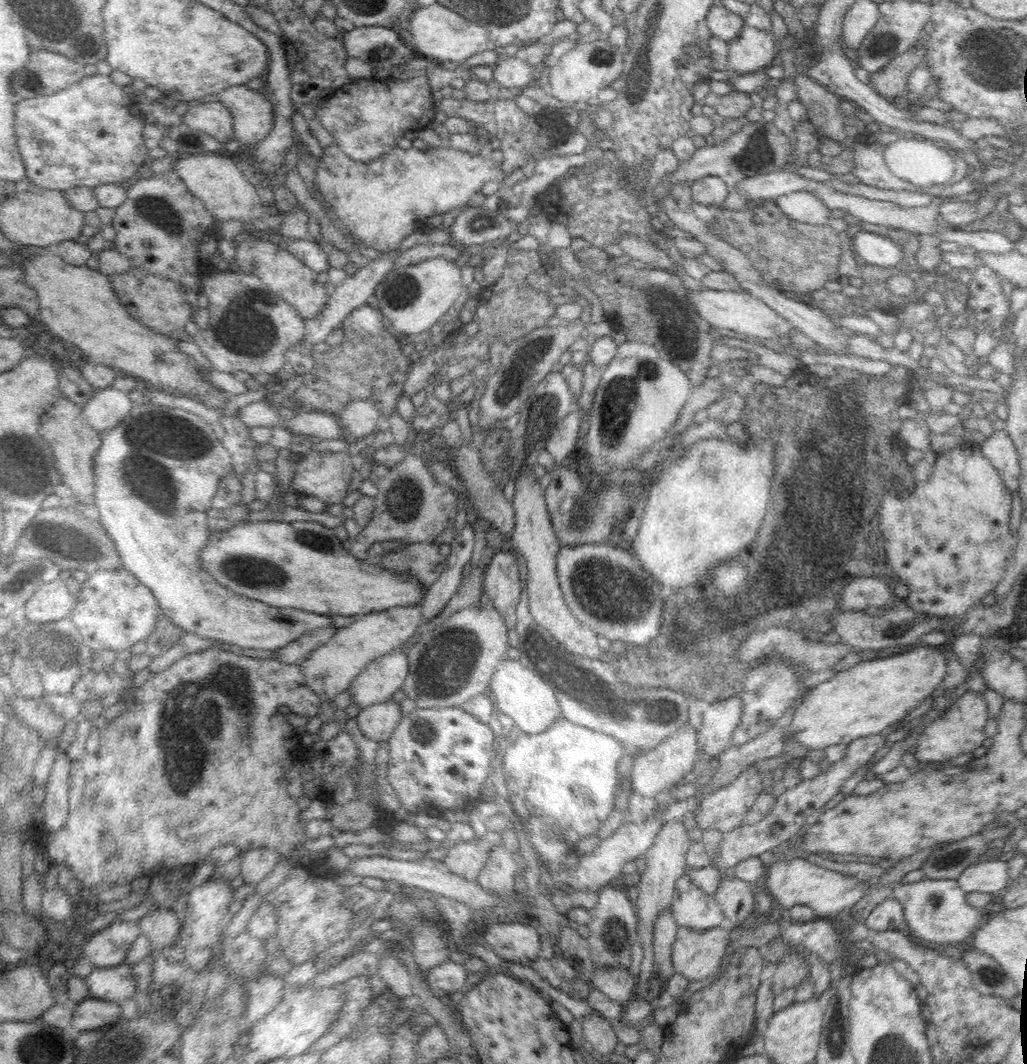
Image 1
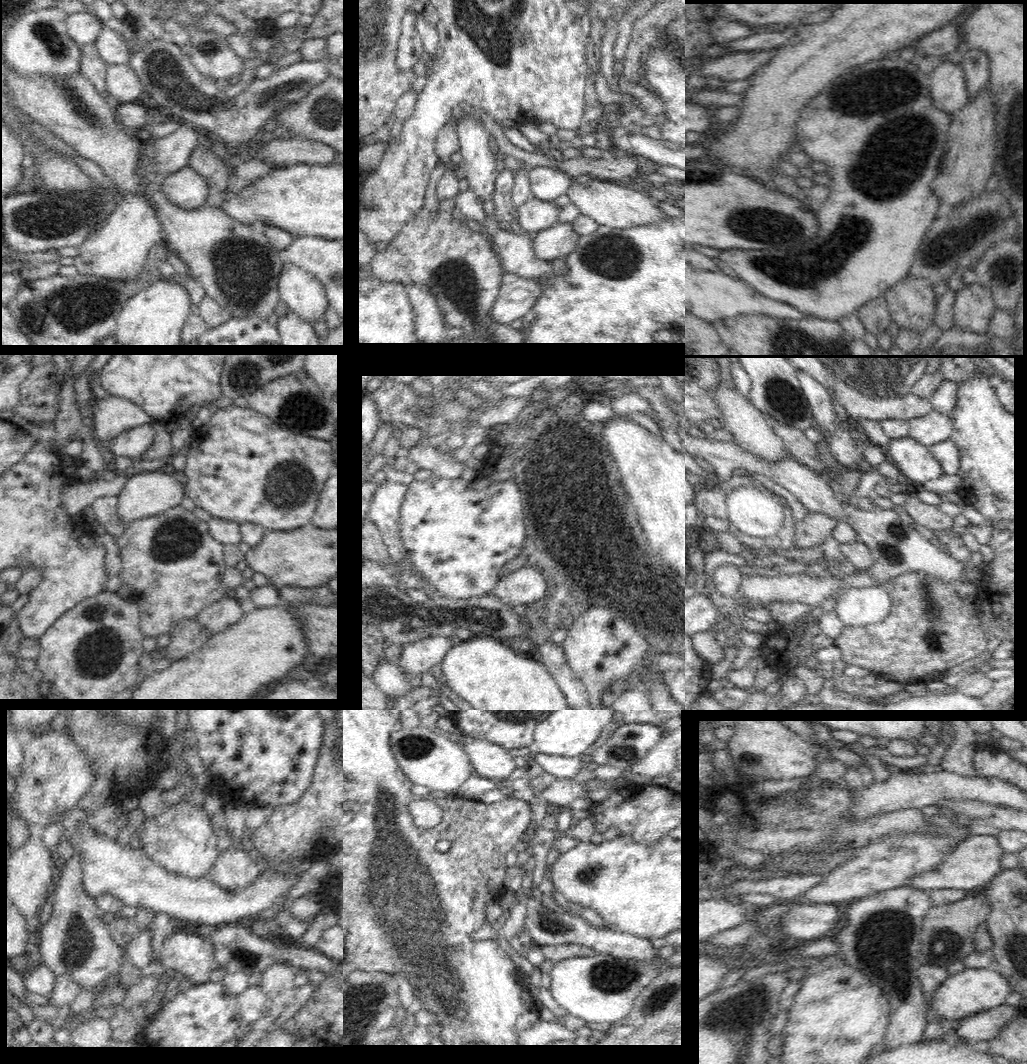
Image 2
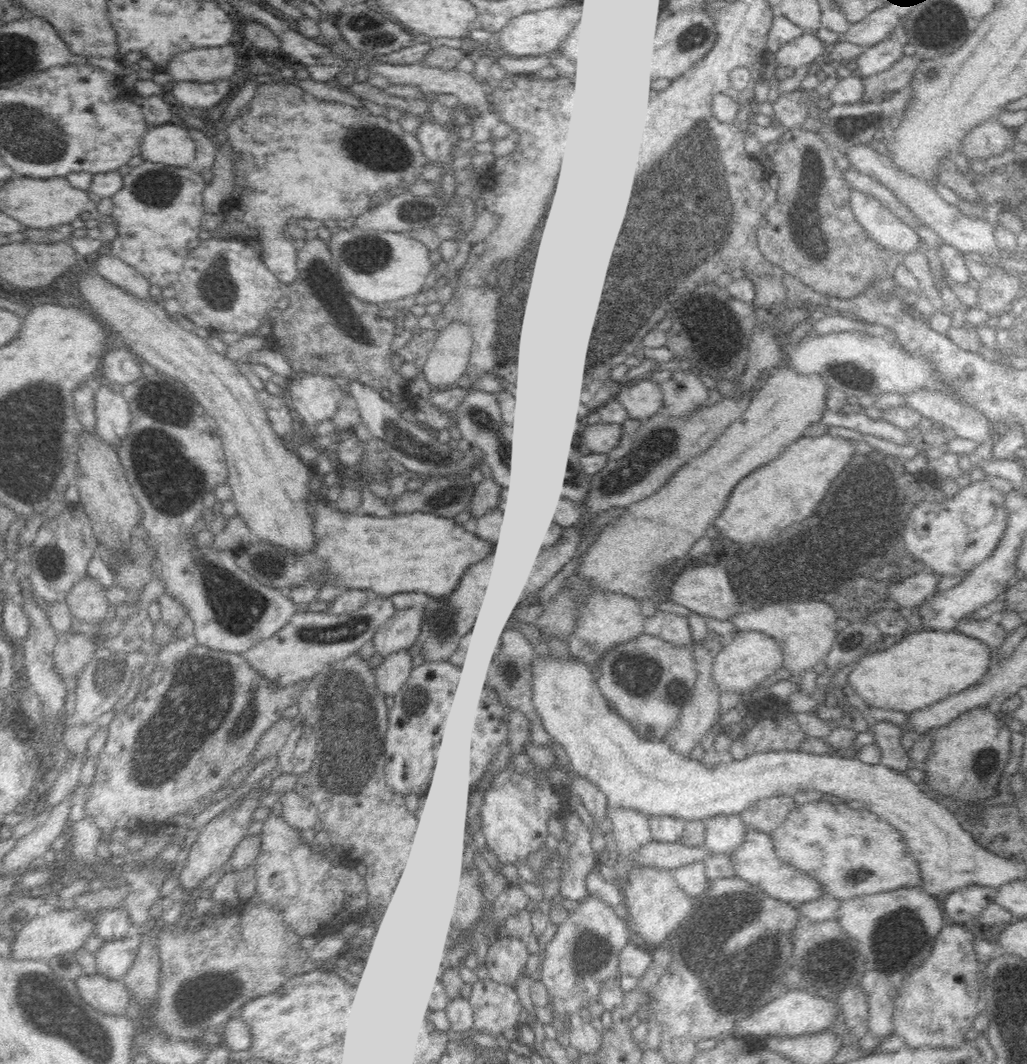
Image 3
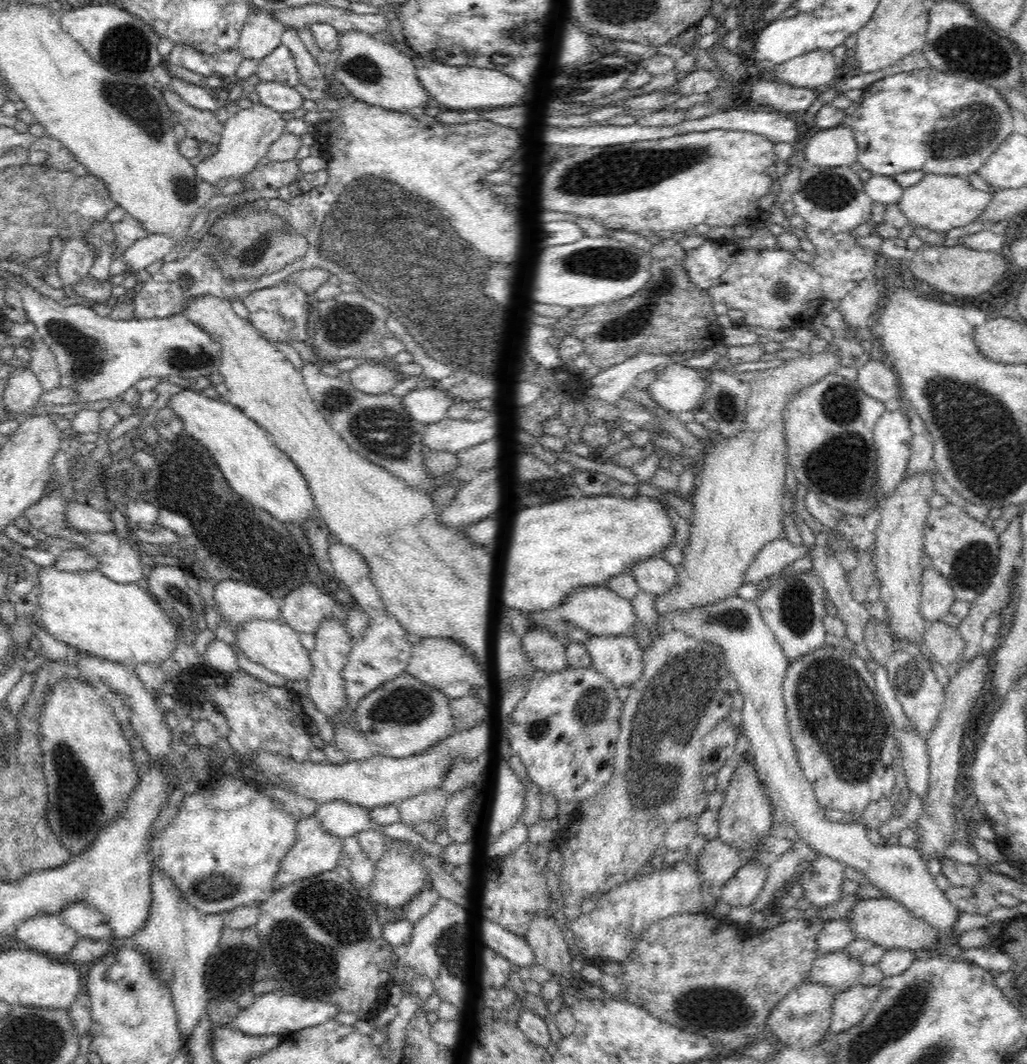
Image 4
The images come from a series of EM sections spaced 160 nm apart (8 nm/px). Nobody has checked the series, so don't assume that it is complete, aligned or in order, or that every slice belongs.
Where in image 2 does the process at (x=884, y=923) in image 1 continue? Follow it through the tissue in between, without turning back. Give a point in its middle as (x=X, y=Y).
(x=814, y=922)

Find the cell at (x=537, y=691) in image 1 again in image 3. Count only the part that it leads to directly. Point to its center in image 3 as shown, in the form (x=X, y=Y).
(x=629, y=772)

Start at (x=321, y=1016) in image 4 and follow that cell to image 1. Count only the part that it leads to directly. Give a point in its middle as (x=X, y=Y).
(x=795, y=1035)

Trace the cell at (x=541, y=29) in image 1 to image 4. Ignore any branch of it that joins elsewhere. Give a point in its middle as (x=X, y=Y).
(x=494, y=17)

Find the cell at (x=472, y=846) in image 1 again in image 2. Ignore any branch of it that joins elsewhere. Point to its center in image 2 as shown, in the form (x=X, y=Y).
(x=234, y=868)

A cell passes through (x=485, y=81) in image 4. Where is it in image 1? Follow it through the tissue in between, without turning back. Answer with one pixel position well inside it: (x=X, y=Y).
(x=512, y=73)

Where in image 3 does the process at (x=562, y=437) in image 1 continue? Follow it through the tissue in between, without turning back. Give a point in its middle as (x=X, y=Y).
(x=600, y=438)

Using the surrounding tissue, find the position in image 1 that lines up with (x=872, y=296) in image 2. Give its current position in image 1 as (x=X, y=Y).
(x=166, y=607)

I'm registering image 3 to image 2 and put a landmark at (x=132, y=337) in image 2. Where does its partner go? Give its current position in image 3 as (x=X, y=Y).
(x=571, y=690)

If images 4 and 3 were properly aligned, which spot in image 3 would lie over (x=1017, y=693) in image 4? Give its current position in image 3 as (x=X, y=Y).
(x=8, y=694)

